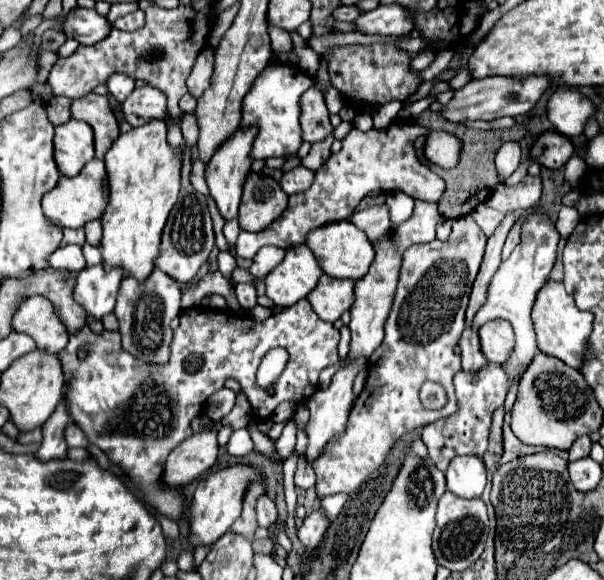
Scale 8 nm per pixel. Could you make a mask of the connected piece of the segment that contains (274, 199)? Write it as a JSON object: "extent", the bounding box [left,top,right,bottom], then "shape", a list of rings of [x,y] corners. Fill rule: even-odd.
{"extent":[240,172,288,232],"shape":[[[250,172],[242,186],[240,202],[240,228],[250,232],[260,232],[268,228],[284,210],[288,194],[282,192],[280,184],[264,174]]]}

